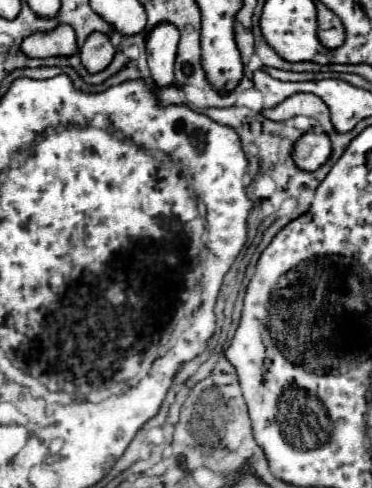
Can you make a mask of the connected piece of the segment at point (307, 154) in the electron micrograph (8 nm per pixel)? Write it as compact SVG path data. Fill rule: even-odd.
M311 129L305 135L301 135L299 141L295 143L293 161L297 167L305 171L319 169L329 157L331 157L331 141L327 133L319 133Z

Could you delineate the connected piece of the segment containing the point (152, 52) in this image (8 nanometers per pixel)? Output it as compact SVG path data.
M159 23L147 35L147 63L151 77L159 87L173 83L173 63L179 43L179 31L173 23Z

